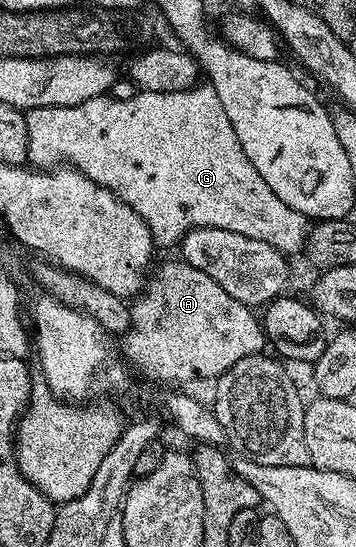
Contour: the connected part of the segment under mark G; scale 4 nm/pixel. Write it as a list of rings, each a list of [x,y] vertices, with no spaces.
[[[197,84],[191,90],[182,92],[136,92],[133,98],[112,98],[105,96],[86,100],[82,104],[73,106],[43,106],[37,110],[31,111],[27,115],[28,119],[28,157],[31,165],[36,168],[52,168],[57,164],[67,164],[69,167],[82,171],[90,180],[102,184],[106,189],[112,190],[121,198],[146,224],[152,233],[152,241],[157,247],[172,246],[175,247],[184,235],[189,234],[194,228],[222,228],[226,232],[238,232],[238,236],[250,236],[250,240],[262,240],[274,248],[278,248],[285,256],[293,256],[305,249],[310,231],[310,219],[302,212],[291,210],[258,176],[258,168],[250,164],[246,152],[242,152],[242,144],[238,144],[238,136],[230,124],[230,116],[226,116],[226,108],[222,108],[222,100],[218,100],[218,92],[214,92],[211,84]]]

